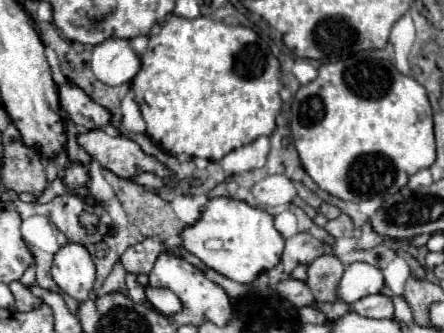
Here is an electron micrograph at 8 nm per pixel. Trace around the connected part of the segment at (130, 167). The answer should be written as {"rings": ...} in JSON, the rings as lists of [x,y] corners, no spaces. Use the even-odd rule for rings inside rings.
{"rings":[[[94,128],[78,134],[76,140],[94,162],[120,178],[132,178],[142,172],[154,172],[160,178],[168,178],[168,170],[164,170],[156,158],[148,158],[130,138],[108,136],[104,130]]]}

